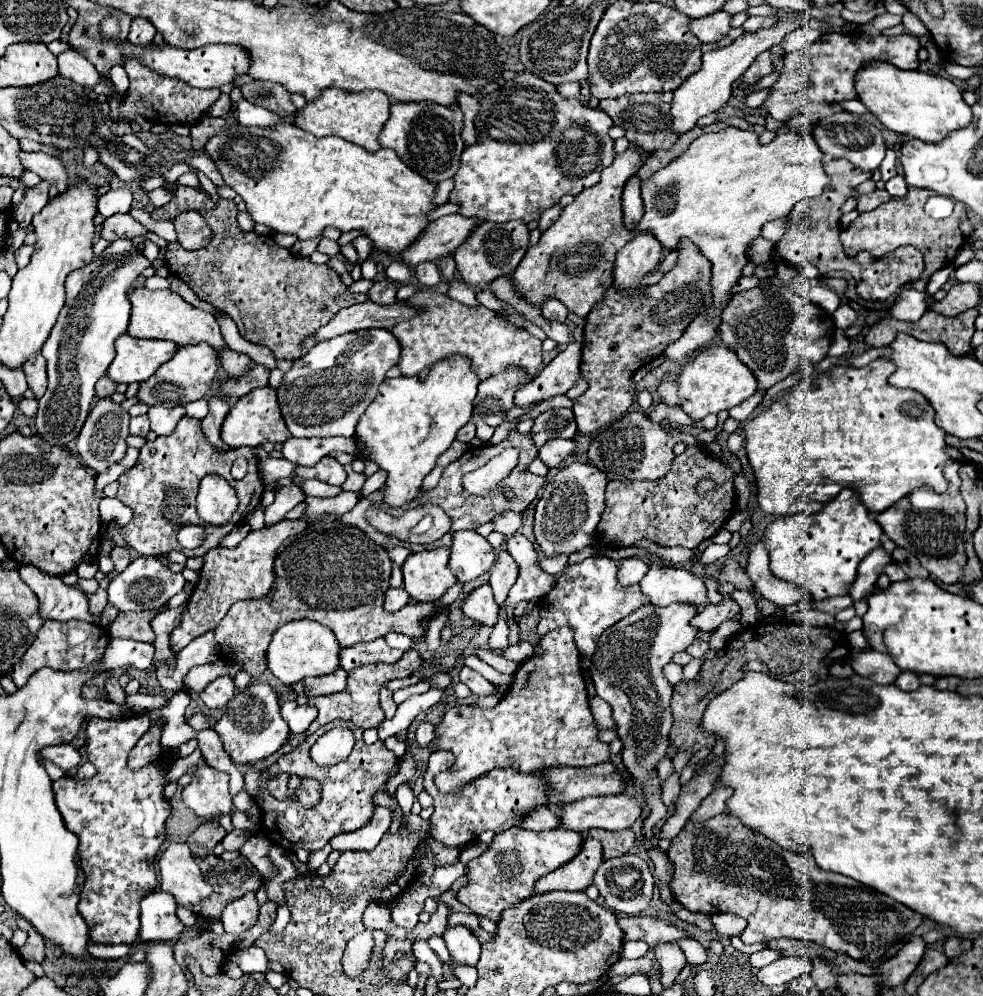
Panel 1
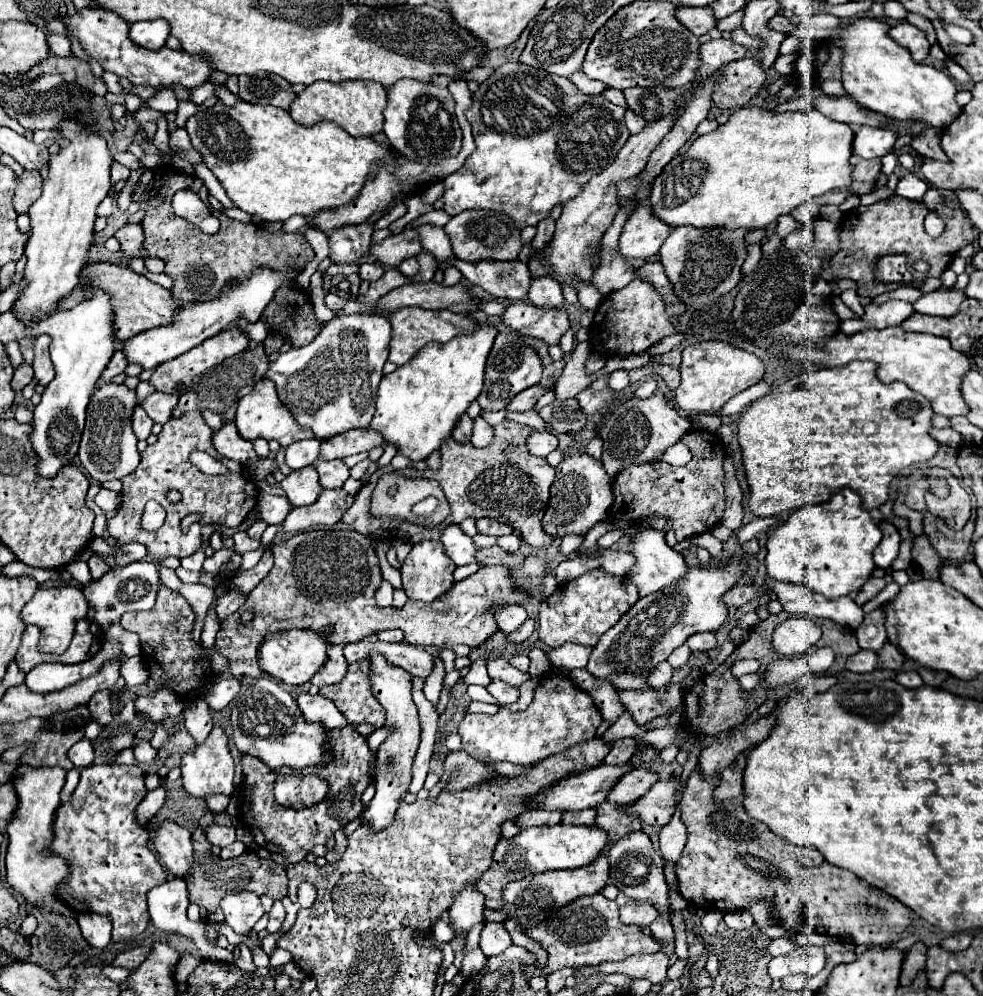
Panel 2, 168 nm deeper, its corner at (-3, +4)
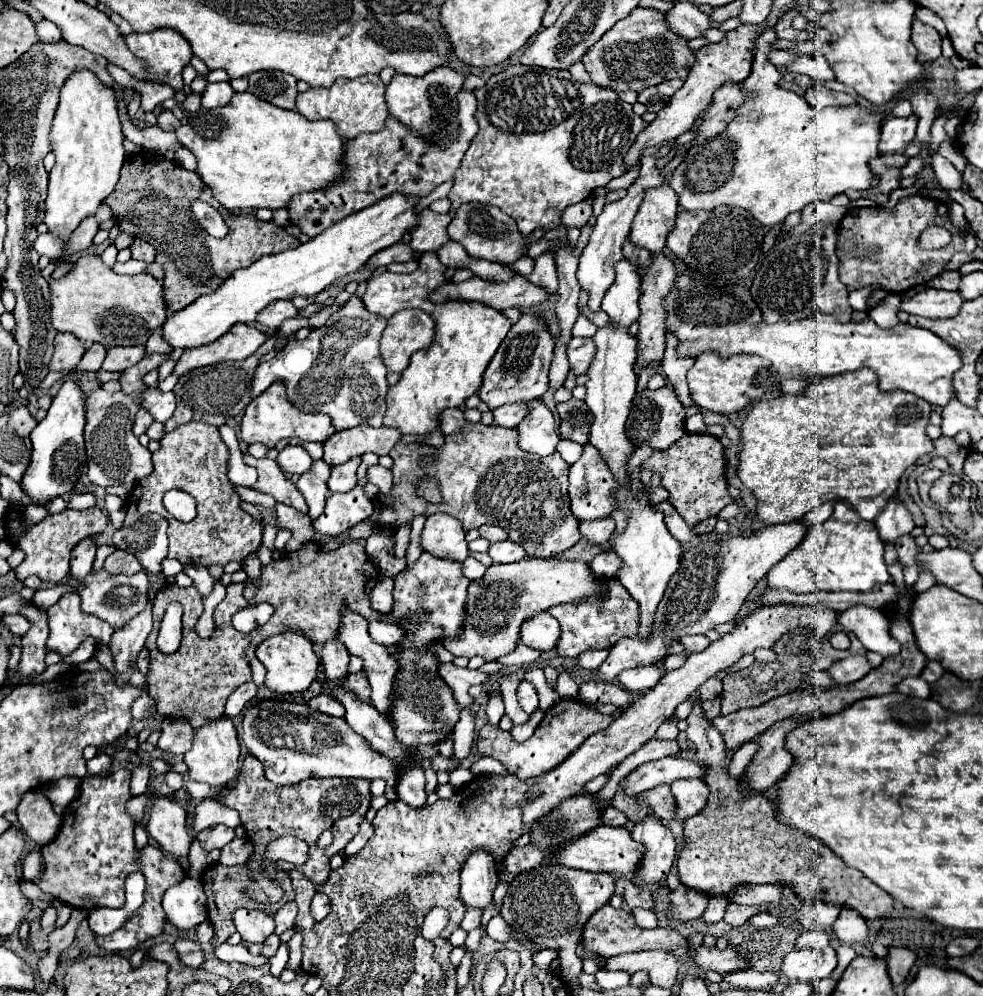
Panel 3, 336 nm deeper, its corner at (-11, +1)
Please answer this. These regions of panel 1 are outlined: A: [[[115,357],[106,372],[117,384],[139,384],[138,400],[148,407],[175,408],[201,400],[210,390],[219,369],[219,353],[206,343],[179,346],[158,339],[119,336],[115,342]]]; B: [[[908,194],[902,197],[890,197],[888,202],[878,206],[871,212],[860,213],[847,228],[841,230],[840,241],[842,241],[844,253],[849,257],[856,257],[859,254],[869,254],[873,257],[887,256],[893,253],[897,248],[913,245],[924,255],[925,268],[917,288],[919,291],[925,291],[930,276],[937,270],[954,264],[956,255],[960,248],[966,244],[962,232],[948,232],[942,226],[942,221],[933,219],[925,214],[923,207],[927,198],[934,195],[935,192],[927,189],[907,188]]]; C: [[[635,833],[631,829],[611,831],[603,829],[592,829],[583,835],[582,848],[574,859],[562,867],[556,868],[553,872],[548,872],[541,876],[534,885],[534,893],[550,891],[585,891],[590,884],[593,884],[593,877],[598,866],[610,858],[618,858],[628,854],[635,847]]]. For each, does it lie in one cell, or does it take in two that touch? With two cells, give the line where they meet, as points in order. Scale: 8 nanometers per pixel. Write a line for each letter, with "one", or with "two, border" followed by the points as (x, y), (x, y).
A: two, border (179, 346), (164, 363), (139, 384)
B: one
C: two, border (585, 834), (594, 837), (601, 844), (602, 855), (605, 858)

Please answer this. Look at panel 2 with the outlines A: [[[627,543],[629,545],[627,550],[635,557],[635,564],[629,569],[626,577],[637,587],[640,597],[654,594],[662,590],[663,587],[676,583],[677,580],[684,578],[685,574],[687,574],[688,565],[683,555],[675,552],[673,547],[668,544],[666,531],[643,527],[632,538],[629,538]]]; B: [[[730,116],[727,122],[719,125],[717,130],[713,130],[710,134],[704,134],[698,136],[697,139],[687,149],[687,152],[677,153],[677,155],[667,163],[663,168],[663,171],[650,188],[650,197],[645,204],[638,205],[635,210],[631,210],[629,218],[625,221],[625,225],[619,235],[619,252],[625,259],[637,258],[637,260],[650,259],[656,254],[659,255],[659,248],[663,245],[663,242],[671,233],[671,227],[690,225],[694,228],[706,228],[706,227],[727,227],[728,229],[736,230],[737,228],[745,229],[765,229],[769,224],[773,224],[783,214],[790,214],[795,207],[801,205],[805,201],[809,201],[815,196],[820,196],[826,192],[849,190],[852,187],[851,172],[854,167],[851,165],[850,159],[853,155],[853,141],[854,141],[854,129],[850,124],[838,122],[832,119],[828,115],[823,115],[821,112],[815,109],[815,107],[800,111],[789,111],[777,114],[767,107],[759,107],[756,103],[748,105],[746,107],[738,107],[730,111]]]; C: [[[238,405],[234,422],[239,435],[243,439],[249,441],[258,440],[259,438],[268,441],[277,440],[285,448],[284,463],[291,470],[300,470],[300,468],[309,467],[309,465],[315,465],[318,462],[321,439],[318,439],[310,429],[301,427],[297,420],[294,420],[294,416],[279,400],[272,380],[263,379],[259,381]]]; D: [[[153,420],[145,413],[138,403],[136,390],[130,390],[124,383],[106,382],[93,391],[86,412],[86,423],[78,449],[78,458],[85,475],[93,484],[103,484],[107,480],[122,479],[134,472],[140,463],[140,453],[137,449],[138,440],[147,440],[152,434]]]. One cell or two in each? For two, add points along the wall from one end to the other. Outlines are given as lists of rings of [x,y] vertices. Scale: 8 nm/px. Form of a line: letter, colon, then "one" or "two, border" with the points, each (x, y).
A: one
B: two, border (646, 202), (650, 210), (670, 227)
C: two, border (315, 437), (293, 441), (286, 449)
D: two, border (138, 405), (133, 409), (131, 416), (131, 429), (138, 439)

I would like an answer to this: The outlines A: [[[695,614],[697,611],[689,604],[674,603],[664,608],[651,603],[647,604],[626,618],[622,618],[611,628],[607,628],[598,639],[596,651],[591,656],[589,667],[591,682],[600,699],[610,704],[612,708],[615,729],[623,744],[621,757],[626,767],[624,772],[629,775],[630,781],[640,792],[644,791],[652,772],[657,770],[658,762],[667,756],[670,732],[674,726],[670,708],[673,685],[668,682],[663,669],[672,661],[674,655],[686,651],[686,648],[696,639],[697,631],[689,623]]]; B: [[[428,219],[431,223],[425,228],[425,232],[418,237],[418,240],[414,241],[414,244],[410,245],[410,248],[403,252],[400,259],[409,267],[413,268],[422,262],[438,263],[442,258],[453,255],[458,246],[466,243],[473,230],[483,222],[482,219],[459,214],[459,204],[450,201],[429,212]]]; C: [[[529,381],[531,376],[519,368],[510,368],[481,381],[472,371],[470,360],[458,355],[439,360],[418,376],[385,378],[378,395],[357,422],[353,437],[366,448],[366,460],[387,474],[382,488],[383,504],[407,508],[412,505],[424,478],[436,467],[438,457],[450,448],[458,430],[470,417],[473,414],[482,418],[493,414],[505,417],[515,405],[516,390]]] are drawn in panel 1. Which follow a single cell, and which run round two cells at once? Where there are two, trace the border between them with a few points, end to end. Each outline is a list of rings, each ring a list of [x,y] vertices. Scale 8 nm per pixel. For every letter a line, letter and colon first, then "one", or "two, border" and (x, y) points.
A: one
B: two, border (458, 213), (449, 213), (431, 221)
C: two, border (480, 380), (473, 400), (473, 413)

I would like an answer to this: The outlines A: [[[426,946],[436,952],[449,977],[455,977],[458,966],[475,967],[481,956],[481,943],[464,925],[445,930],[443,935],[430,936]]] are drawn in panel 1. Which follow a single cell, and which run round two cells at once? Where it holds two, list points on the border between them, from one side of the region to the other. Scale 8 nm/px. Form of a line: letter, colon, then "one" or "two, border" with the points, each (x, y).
A: two, border (443, 935), (450, 957), (445, 967)

